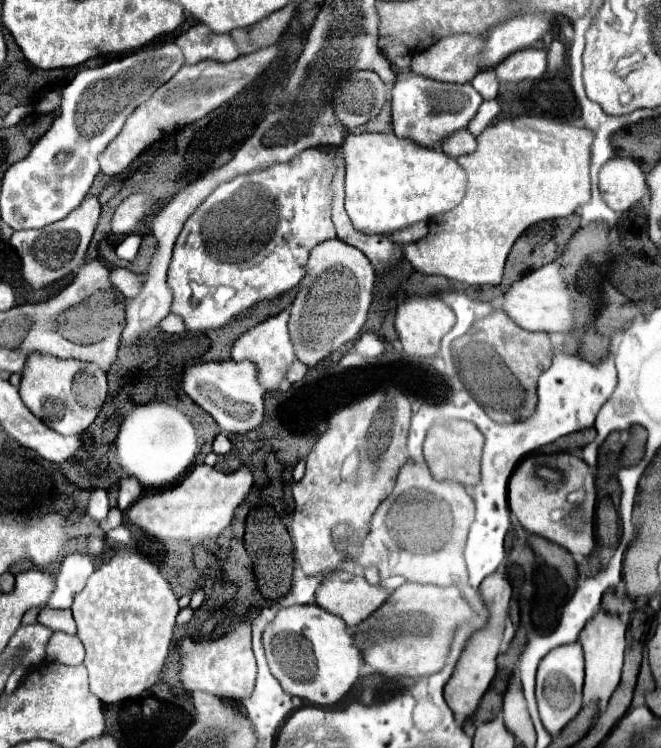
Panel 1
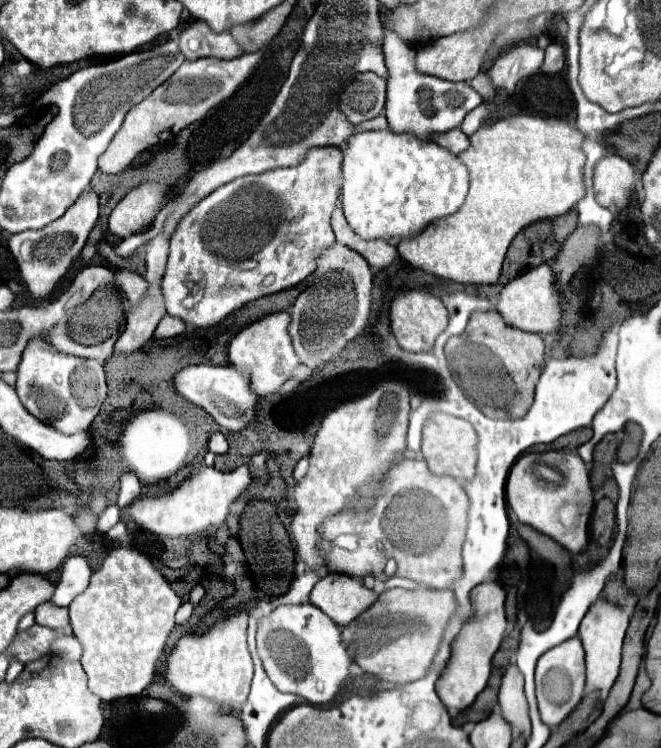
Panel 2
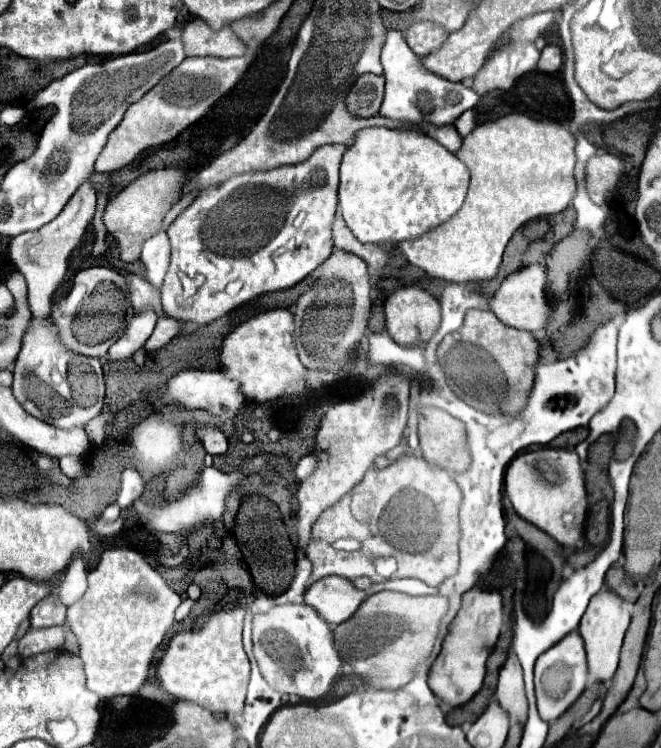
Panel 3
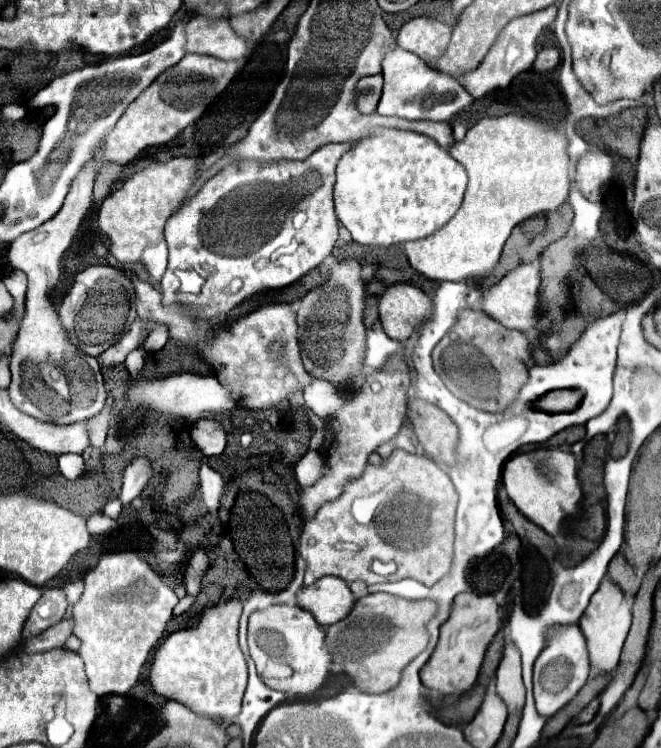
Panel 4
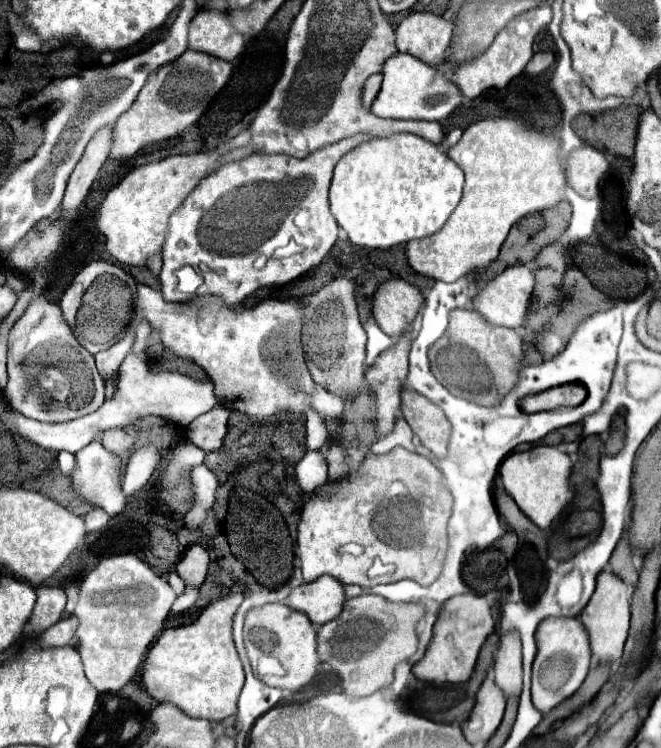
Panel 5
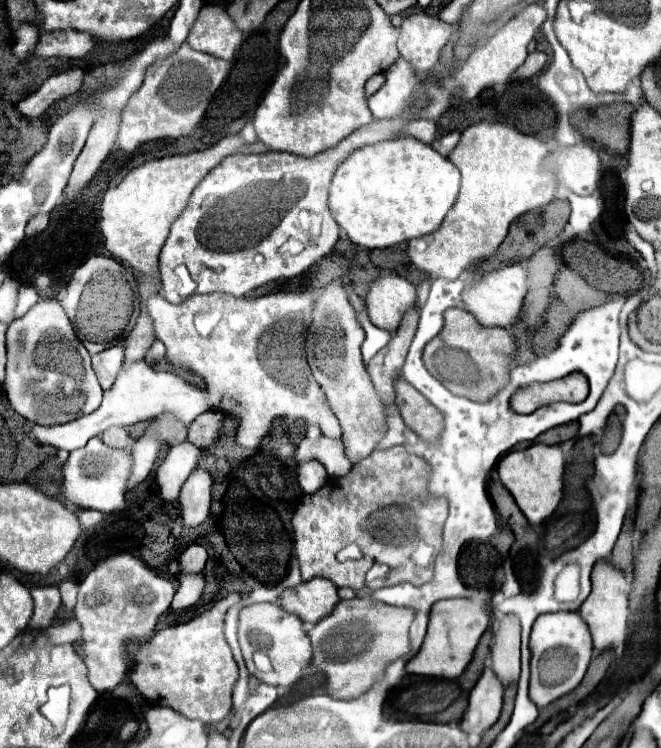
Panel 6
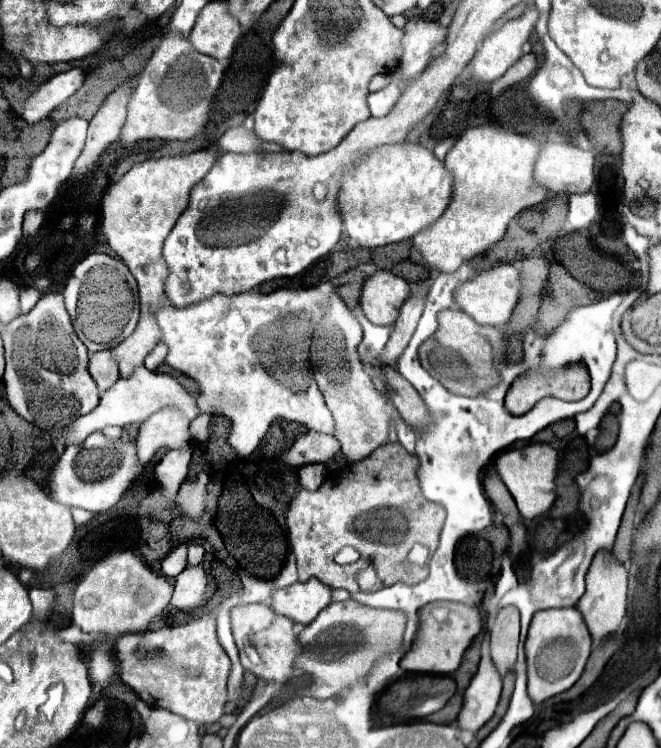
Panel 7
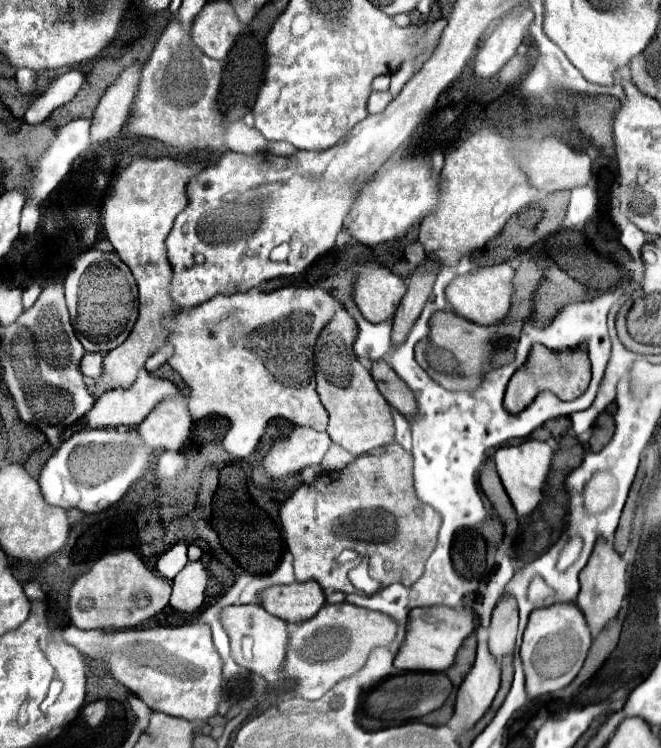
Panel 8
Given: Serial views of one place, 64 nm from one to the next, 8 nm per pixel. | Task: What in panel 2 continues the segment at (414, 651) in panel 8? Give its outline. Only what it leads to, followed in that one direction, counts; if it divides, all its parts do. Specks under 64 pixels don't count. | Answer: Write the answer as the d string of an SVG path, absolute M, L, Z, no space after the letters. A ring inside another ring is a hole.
M496 582L478 584L470 592L472 616L462 624L460 634L450 644L450 658L436 682L436 694L440 696L442 704L454 716L476 700L476 696L484 690L484 686L490 678L490 660L496 654L496 650L504 638L504 630L506 630L504 600L506 600L506 594L500 588L500 584L496 584Z

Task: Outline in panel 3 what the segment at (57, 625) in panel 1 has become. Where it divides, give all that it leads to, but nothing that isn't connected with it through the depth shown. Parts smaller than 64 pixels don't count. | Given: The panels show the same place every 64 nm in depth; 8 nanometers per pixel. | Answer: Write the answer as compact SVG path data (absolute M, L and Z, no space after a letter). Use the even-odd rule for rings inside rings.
M50 594L32 608L30 628L48 628L48 626L64 624L64 618L66 618L66 606L60 602L58 594Z

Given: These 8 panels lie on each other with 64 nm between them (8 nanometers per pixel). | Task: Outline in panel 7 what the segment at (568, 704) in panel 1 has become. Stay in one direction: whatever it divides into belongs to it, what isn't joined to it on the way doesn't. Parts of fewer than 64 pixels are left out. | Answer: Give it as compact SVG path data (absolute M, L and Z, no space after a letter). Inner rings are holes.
M572 606L572 608L552 608L552 610L536 612L530 622L526 642L524 642L530 698L536 704L540 704L542 700L550 696L556 696L568 690L580 678L584 664L590 656L590 648L592 648L590 632L578 608Z

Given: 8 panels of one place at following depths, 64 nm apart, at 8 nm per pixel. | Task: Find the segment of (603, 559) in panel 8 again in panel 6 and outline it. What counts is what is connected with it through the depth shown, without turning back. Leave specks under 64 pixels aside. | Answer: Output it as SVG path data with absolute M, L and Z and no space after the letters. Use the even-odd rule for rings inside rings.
M598 560L592 570L592 592L580 606L580 616L590 628L592 640L594 640L594 654L600 654L608 648L614 648L616 652L622 650L626 640L626 618L628 618L628 594L630 594L630 582L626 580L626 574L612 566L608 560Z

